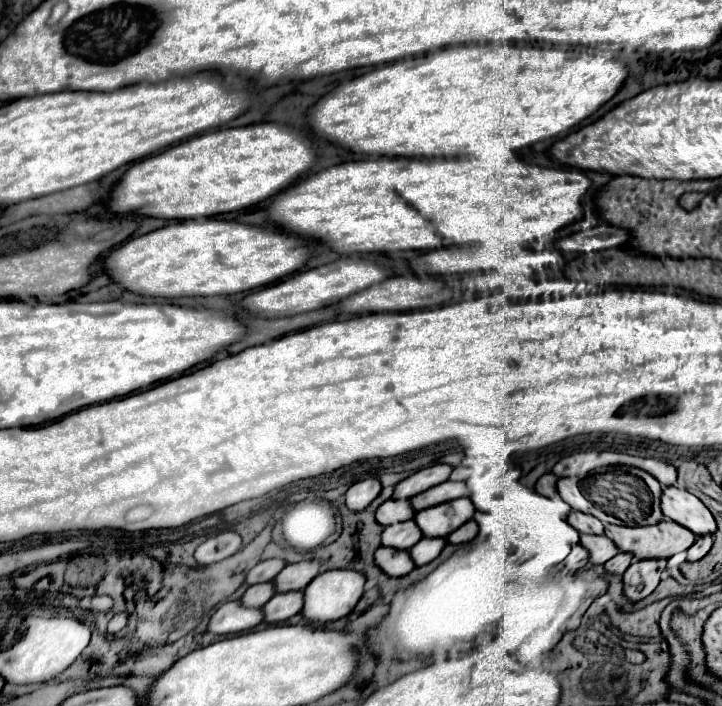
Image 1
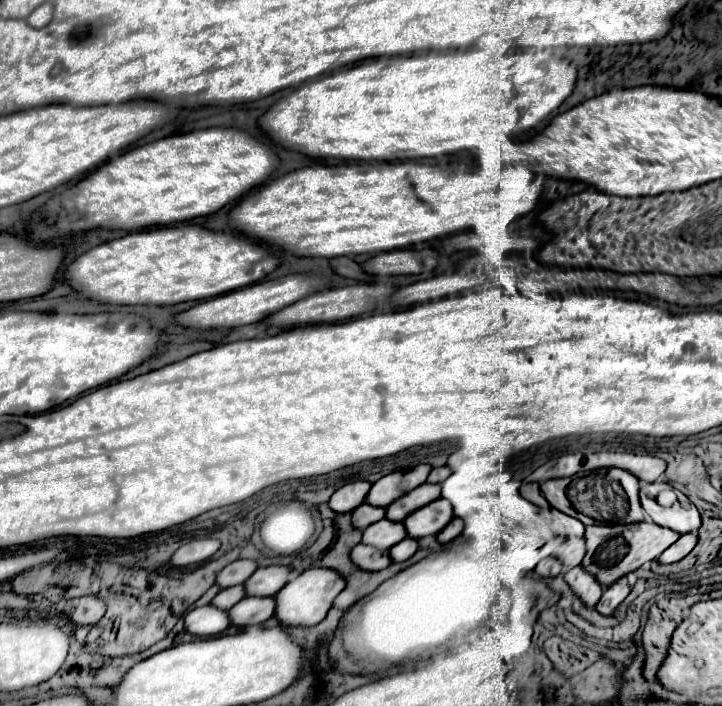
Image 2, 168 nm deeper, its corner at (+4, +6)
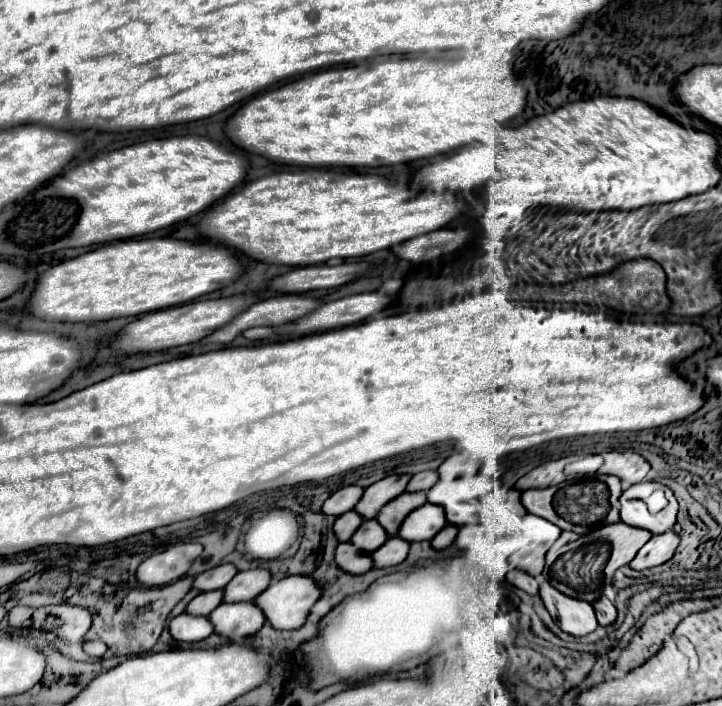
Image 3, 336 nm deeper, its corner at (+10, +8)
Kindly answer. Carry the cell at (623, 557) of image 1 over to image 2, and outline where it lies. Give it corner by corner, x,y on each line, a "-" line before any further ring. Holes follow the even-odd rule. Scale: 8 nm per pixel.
576,566
568,572
564,572
564,580
586,608
594,608
598,604
598,600
602,596
602,586
594,580
594,576
586,574
582,568

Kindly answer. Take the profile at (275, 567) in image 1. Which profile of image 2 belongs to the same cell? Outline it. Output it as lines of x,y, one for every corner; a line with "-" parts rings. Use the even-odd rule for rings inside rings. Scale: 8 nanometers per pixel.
236,560
232,564
228,564
218,576
216,576
216,584
220,588
230,588
236,584
244,584
256,570
256,562
254,560

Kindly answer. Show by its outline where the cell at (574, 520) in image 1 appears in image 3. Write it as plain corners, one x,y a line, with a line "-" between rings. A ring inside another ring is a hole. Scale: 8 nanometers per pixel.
526,514
522,518
522,536
524,540
530,540
530,542
548,542
548,544
554,544
558,540
558,536
562,534
560,528
556,528
552,522
540,518
540,516
534,516
534,514

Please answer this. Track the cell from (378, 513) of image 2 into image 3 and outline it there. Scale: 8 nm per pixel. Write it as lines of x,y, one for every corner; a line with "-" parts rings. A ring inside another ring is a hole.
350,510
348,514
342,514
336,518
334,522
334,532
336,532
336,538
338,542
344,542
344,540
350,540
352,534
356,532
356,528
362,524
362,516
356,512
356,510

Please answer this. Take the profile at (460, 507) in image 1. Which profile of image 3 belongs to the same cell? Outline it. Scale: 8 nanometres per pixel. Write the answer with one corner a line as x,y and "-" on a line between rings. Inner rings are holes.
426,502
424,506
420,506
412,514
408,514
408,518
400,526
398,536
408,542
432,540
444,526
446,526
444,508
438,504

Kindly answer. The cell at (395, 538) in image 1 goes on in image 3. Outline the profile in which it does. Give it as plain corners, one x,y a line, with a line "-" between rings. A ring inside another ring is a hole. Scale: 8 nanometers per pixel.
372,518
372,520
364,520
362,526
354,532
354,536
350,538
350,542
358,548
364,550
368,554
372,554
374,550
378,550
384,542
388,540
386,530

